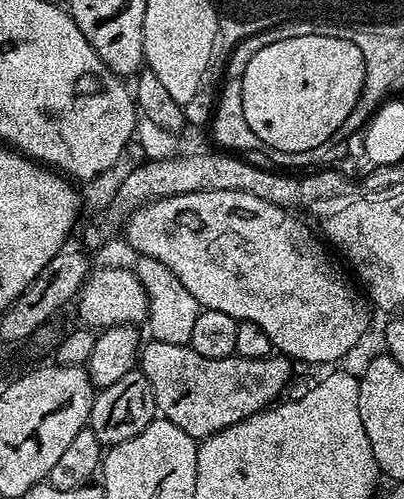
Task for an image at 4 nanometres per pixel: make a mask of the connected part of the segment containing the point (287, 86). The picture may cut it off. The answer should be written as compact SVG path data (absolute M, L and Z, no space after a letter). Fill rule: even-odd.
M301 35L296 39L282 39L278 43L271 43L268 47L262 47L262 51L256 52L250 58L250 63L246 63L246 71L241 75L242 83L242 115L246 115L246 123L254 135L258 135L261 146L266 150L277 149L277 154L283 155L286 152L302 152L313 150L314 147L321 146L338 127L342 126L346 117L350 113L348 110L348 101L356 101L356 89L362 84L363 65L358 61L359 52L354 47L354 43L338 40L333 36Z

